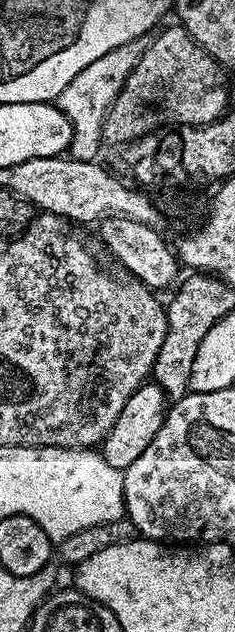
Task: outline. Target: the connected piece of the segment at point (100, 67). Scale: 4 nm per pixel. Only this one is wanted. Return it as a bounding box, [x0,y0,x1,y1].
[55,37,149,162]

